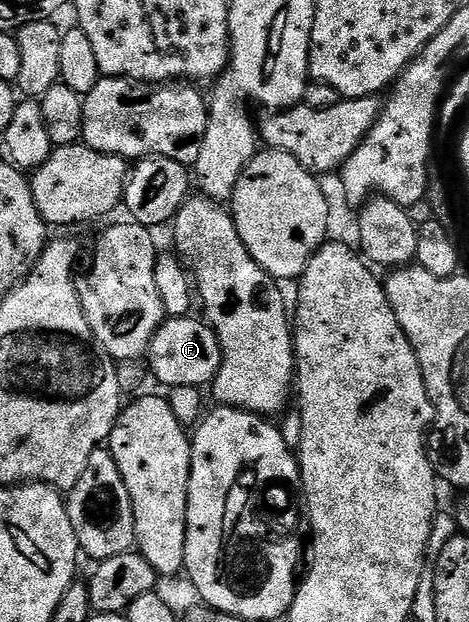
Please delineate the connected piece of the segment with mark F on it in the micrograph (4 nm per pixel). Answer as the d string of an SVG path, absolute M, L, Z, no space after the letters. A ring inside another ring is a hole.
M194 316L169 317L155 332L148 348L146 366L162 384L171 388L211 385L221 366L221 344L211 325L200 320L194 319Z

